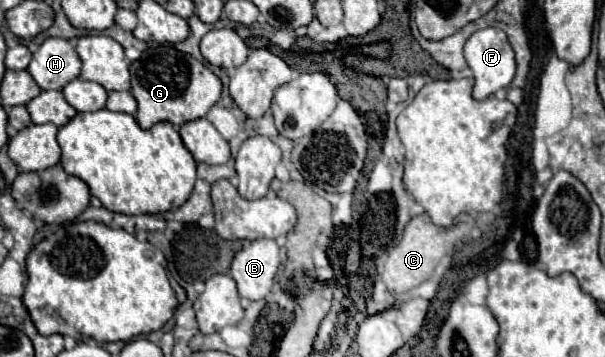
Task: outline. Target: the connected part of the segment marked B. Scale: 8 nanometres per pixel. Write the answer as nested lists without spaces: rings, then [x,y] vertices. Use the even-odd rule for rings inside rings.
[[[257,239],[243,245],[231,263],[231,277],[245,299],[265,299],[281,265],[281,251],[273,239]]]

